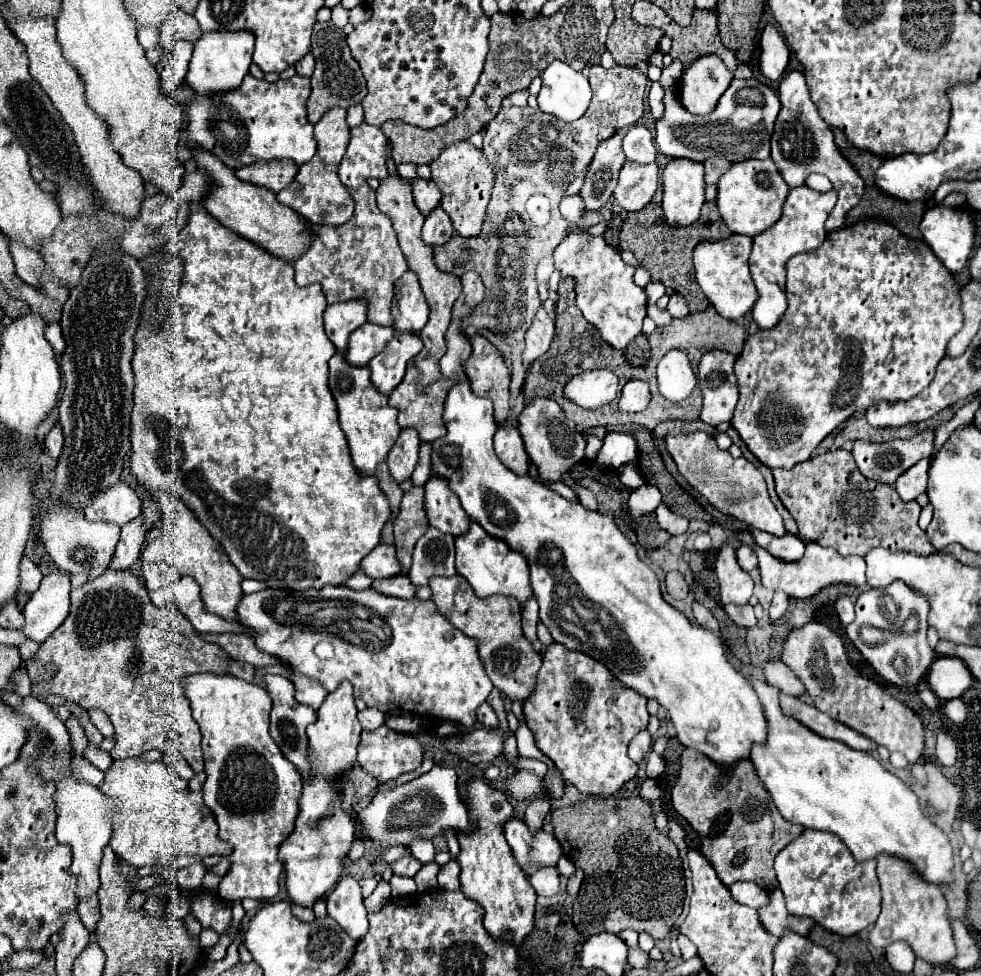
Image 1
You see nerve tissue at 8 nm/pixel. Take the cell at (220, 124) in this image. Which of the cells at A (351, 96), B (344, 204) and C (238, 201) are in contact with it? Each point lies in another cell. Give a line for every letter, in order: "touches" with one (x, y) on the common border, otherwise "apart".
A: touches (306, 103)
B: touches (315, 147)
C: touches (215, 156)

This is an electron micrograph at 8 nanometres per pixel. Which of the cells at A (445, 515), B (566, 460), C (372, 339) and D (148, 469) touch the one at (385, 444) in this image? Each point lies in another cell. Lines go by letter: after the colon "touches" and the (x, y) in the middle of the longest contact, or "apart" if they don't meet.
A: apart
B: apart
C: touches (350, 364)
D: touches (339, 423)

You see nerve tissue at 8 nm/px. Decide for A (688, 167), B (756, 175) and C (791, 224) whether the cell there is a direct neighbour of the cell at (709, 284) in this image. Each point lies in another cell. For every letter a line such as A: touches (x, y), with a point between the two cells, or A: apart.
A: apart
B: touches (742, 234)
C: touches (752, 276)

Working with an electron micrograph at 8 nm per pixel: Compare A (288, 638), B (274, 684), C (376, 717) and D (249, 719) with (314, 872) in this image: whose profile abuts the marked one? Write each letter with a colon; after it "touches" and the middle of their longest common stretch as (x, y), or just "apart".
A: touches (339, 685)
B: touches (307, 745)
C: touches (359, 721)
D: touches (293, 827)

